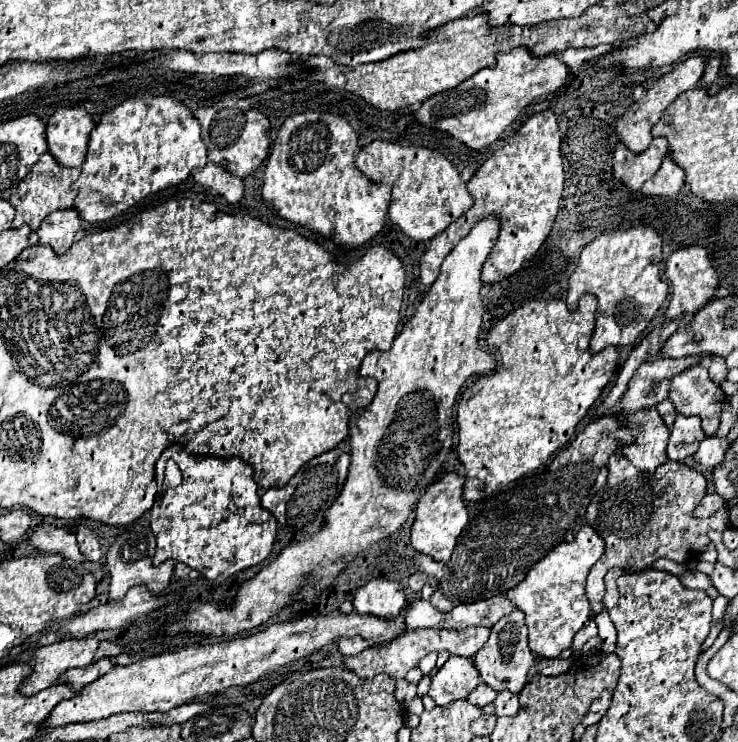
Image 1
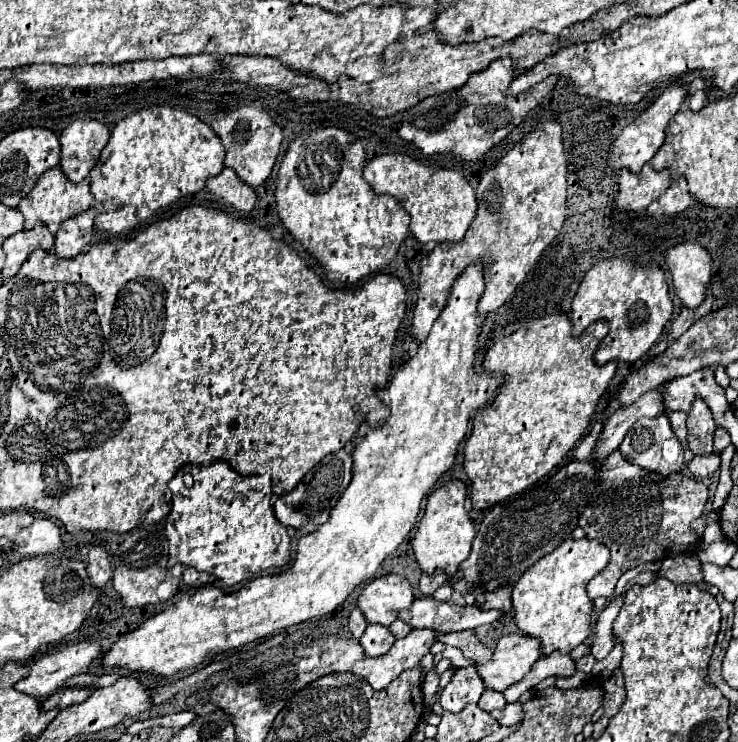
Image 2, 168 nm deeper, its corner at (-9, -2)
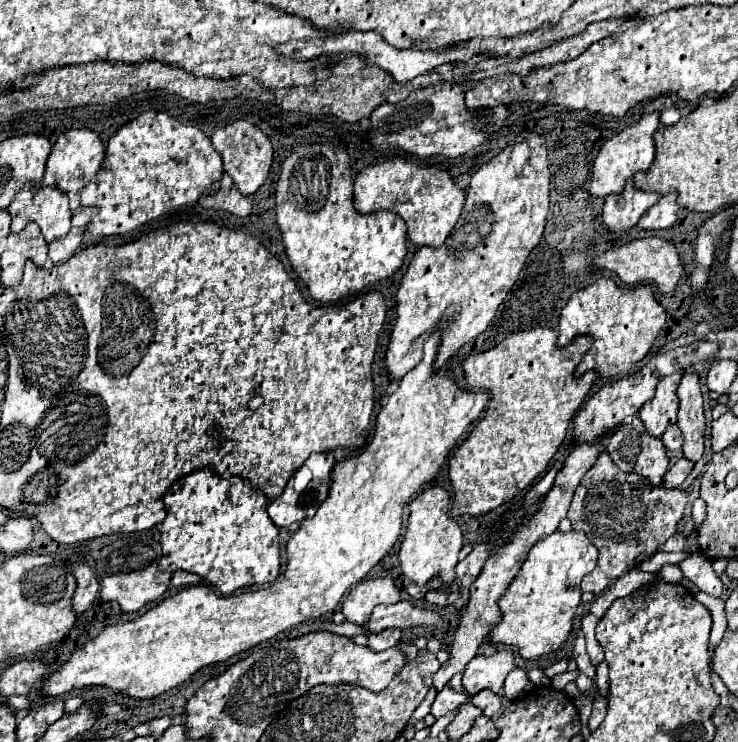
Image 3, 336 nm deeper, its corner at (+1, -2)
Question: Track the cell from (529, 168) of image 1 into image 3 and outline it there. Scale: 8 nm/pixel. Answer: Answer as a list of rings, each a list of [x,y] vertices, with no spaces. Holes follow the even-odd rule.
[[[532,134],[530,140],[522,140],[504,148],[498,156],[494,156],[488,164],[484,164],[470,180],[466,204],[456,222],[448,244],[440,248],[420,248],[410,260],[402,284],[398,288],[398,318],[390,336],[388,352],[386,352],[386,368],[394,380],[400,380],[408,370],[412,370],[422,358],[422,344],[428,334],[432,334],[438,326],[446,328],[446,342],[438,348],[436,366],[440,368],[460,346],[476,338],[480,332],[488,328],[492,318],[496,316],[498,306],[506,298],[508,290],[518,280],[520,270],[532,248],[540,242],[548,204],[550,204],[550,168],[548,168],[548,148],[544,136]]]

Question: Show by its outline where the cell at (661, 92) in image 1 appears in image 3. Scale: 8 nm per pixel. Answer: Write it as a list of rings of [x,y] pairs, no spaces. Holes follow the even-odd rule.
[[[658,112],[644,114],[636,124],[628,126],[614,138],[606,140],[596,156],[594,162],[594,174],[590,182],[590,194],[592,196],[608,196],[608,194],[620,194],[626,180],[632,178],[638,170],[648,170],[648,166],[654,160],[654,132],[660,126]]]

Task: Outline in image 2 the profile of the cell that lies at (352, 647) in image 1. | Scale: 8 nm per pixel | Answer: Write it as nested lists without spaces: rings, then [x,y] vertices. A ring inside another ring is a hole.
[[[370,624],[366,628],[366,632],[364,632],[364,636],[360,638],[360,644],[364,646],[364,652],[368,656],[382,656],[382,654],[386,654],[392,648],[394,642],[396,642],[396,638],[394,638],[394,634],[388,628],[374,626],[374,624]]]

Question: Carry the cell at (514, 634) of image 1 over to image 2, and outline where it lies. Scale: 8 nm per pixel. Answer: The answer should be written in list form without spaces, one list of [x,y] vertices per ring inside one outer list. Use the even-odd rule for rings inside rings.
[[[506,634],[498,640],[492,658],[476,670],[486,688],[504,692],[510,684],[520,682],[538,658],[540,640],[520,634]]]

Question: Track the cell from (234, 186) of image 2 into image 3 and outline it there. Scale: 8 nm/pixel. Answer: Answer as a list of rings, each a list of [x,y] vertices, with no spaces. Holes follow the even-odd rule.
[[[228,174],[222,176],[222,182],[220,182],[220,190],[212,196],[202,196],[198,200],[204,208],[214,208],[214,210],[226,210],[234,216],[248,216],[250,214],[250,198],[242,196],[232,178]]]

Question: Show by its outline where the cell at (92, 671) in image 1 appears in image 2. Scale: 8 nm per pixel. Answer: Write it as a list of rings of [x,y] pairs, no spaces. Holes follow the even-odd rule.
[[[80,686],[80,688],[66,688],[66,690],[50,696],[50,698],[42,704],[42,710],[44,710],[44,712],[46,712],[46,710],[52,710],[52,708],[60,708],[60,710],[62,710],[62,708],[68,708],[68,706],[72,706],[72,704],[84,702],[84,700],[92,694],[92,690],[94,690],[94,688],[84,688],[84,686]]]

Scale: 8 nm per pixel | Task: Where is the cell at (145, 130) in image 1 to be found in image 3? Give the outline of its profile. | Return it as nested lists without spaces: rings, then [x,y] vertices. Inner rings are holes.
[[[154,110],[142,112],[138,118],[126,122],[108,140],[102,168],[92,178],[92,182],[80,190],[82,206],[90,206],[96,210],[96,214],[92,216],[86,228],[96,236],[134,232],[142,224],[162,216],[164,212],[176,206],[194,204],[202,194],[214,194],[220,188],[220,178],[222,178],[222,158],[202,130],[190,124],[182,124],[164,112],[154,112]]]

